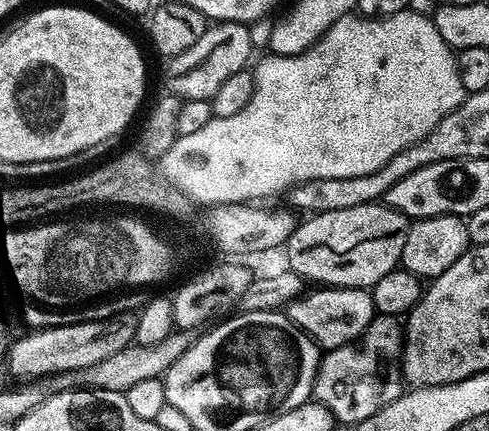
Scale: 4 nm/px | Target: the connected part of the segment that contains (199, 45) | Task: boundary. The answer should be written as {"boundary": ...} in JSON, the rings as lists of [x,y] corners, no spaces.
{"boundary":[[[231,20],[214,22],[207,27],[204,34],[193,46],[188,46],[184,54],[176,54],[165,61],[166,64],[166,88],[171,96],[176,96],[182,102],[187,100],[214,99],[216,90],[224,86],[232,74],[243,71],[250,60],[250,51],[254,44],[250,41],[251,29],[244,24],[237,24]]]}

